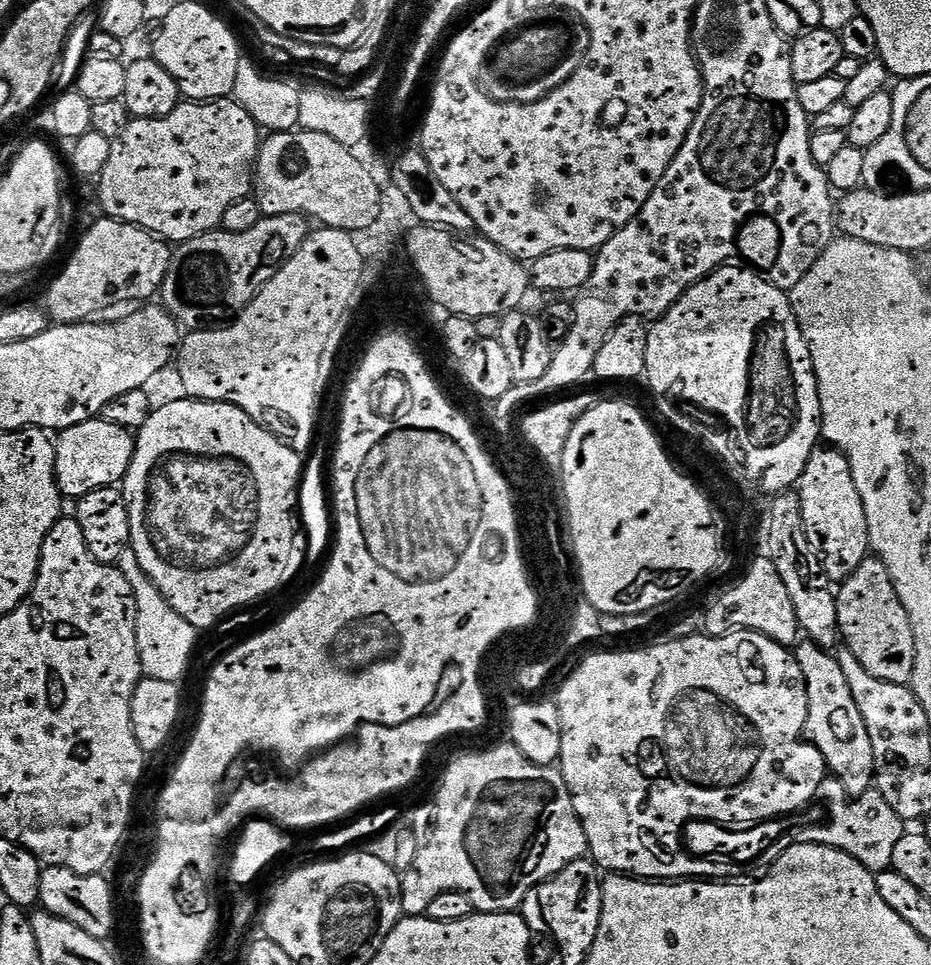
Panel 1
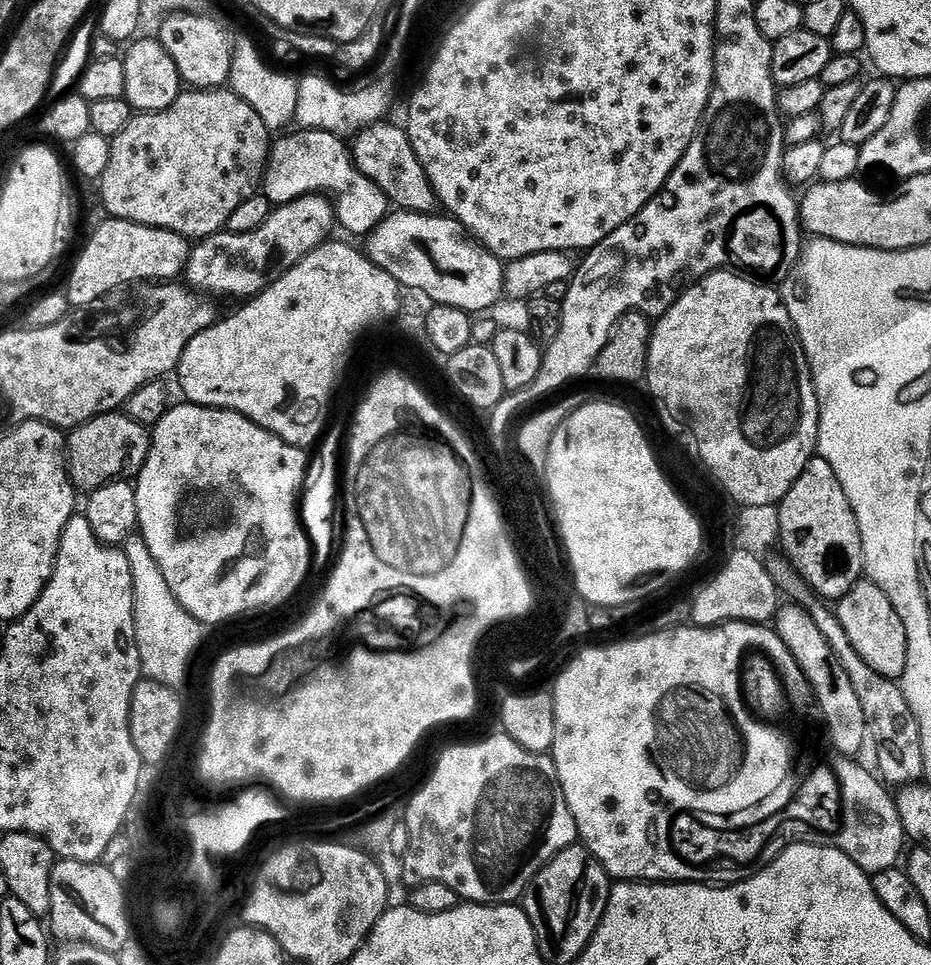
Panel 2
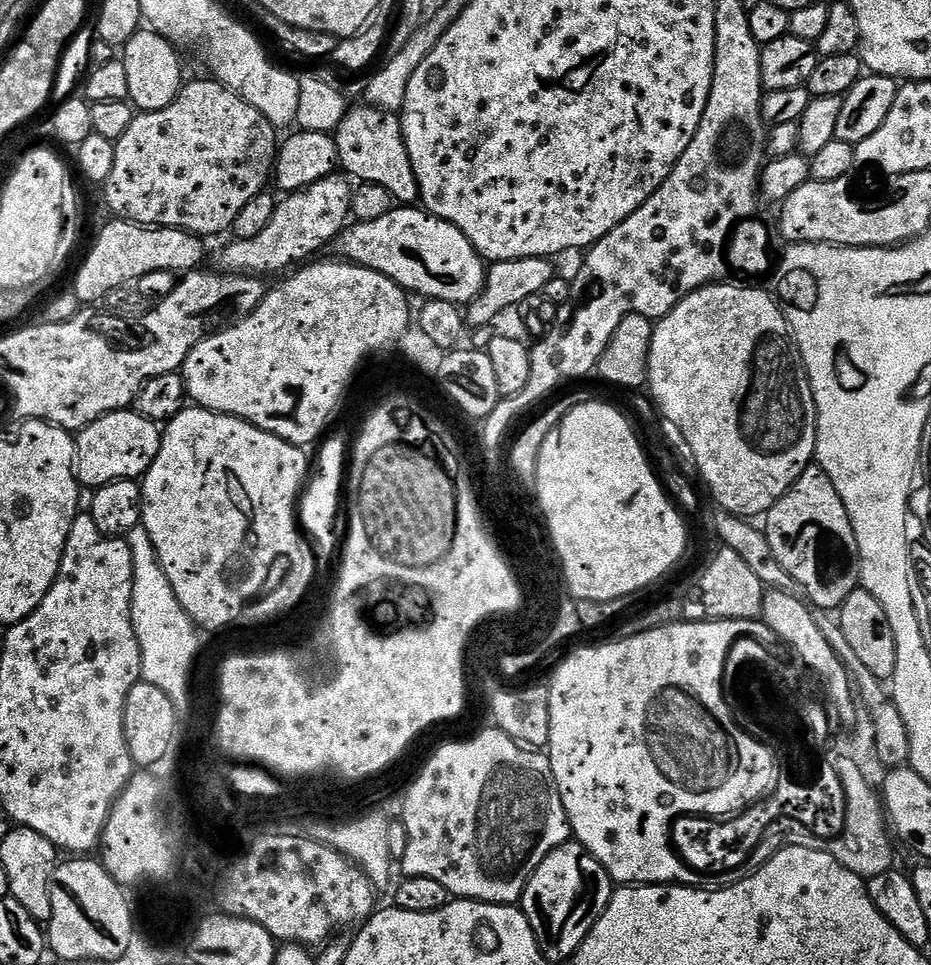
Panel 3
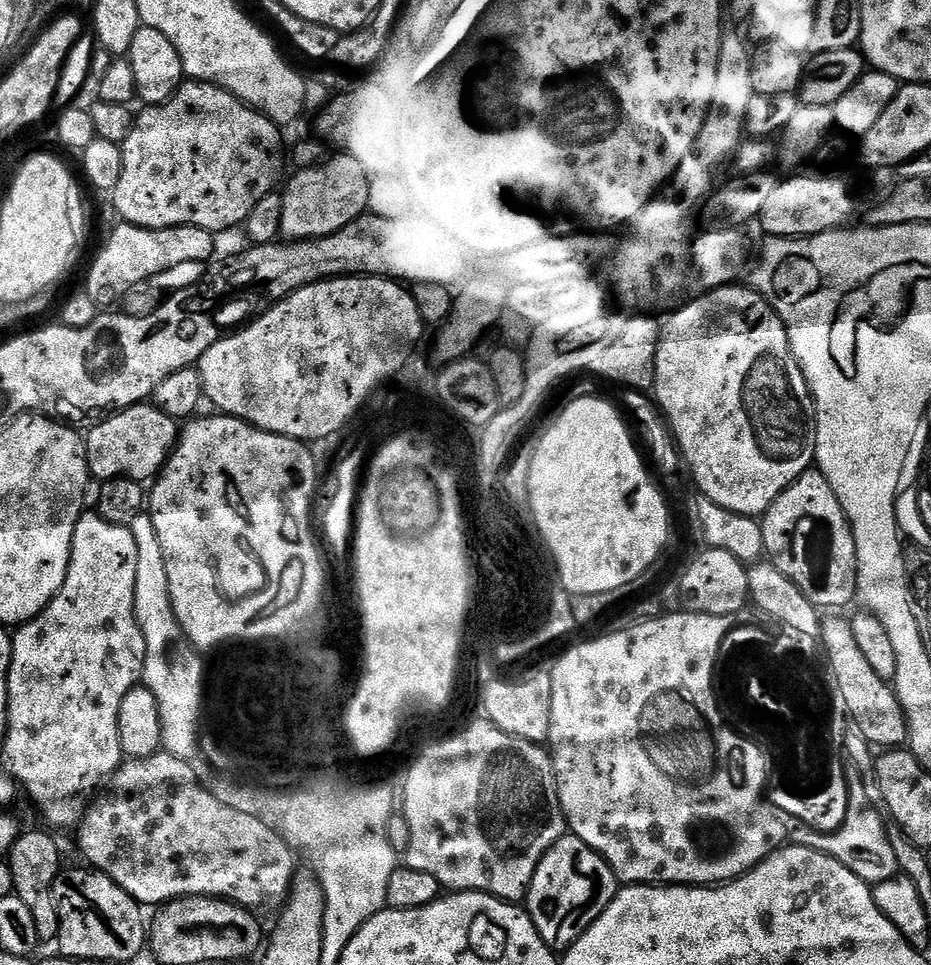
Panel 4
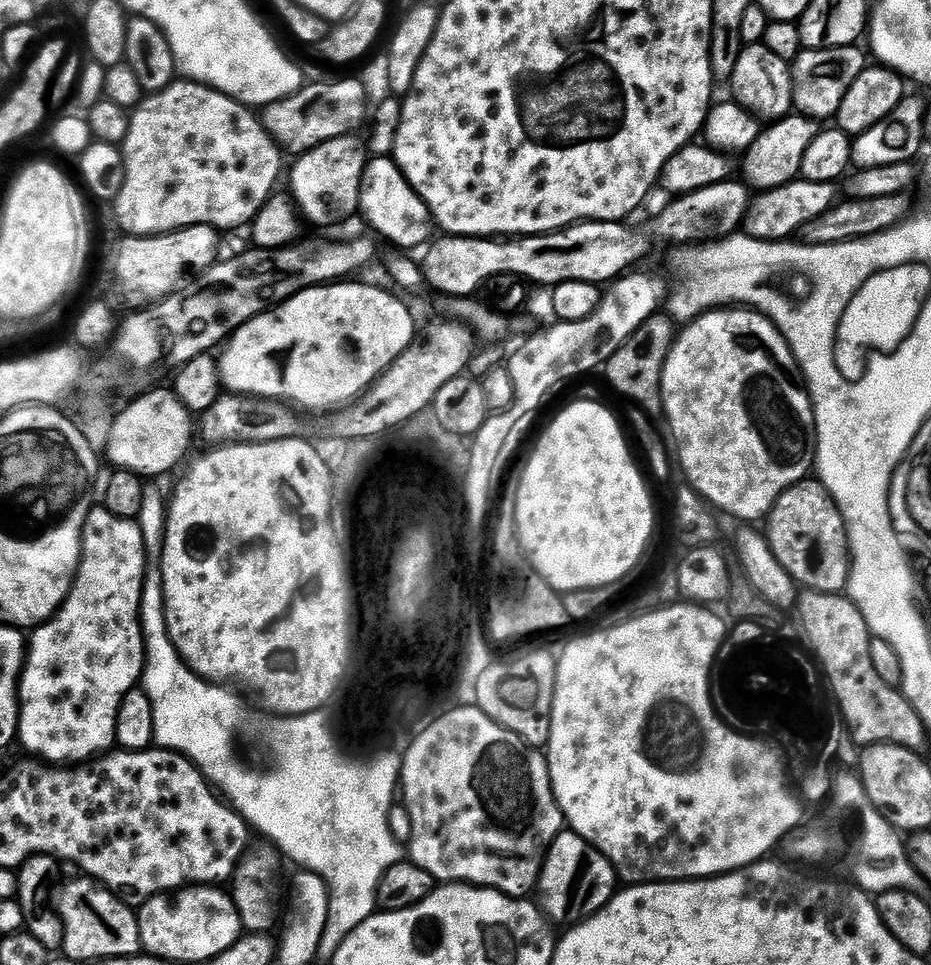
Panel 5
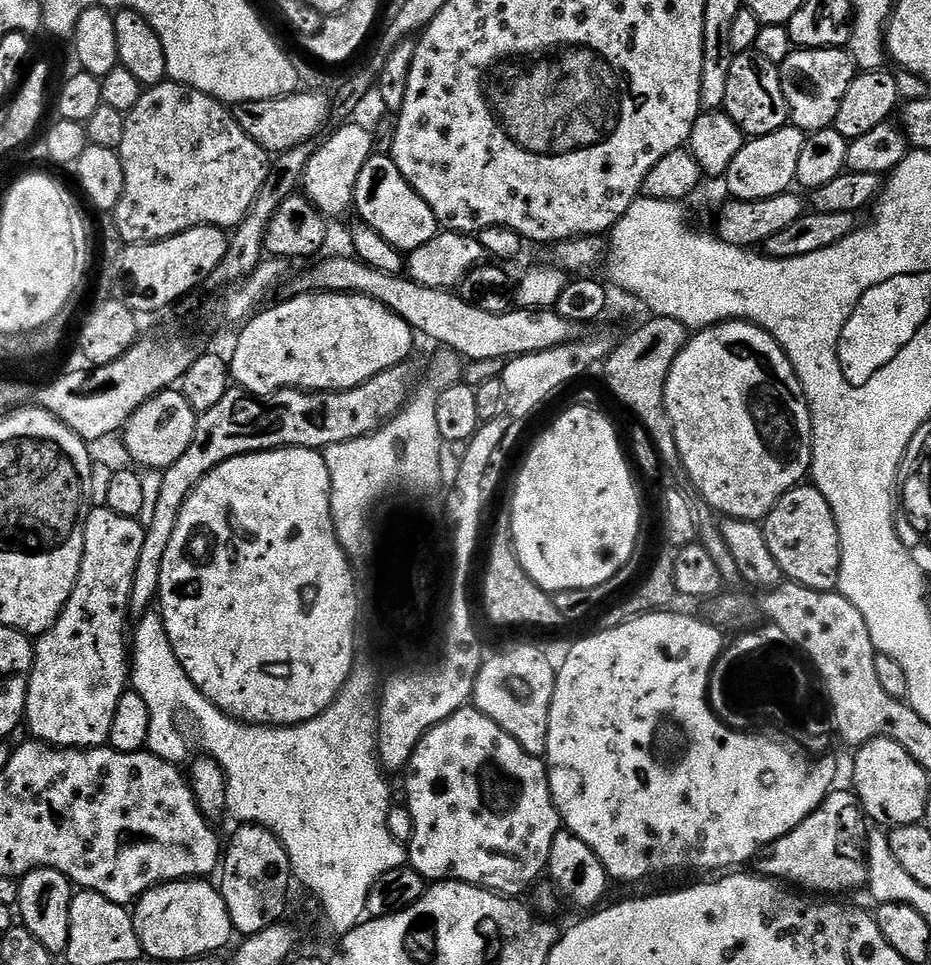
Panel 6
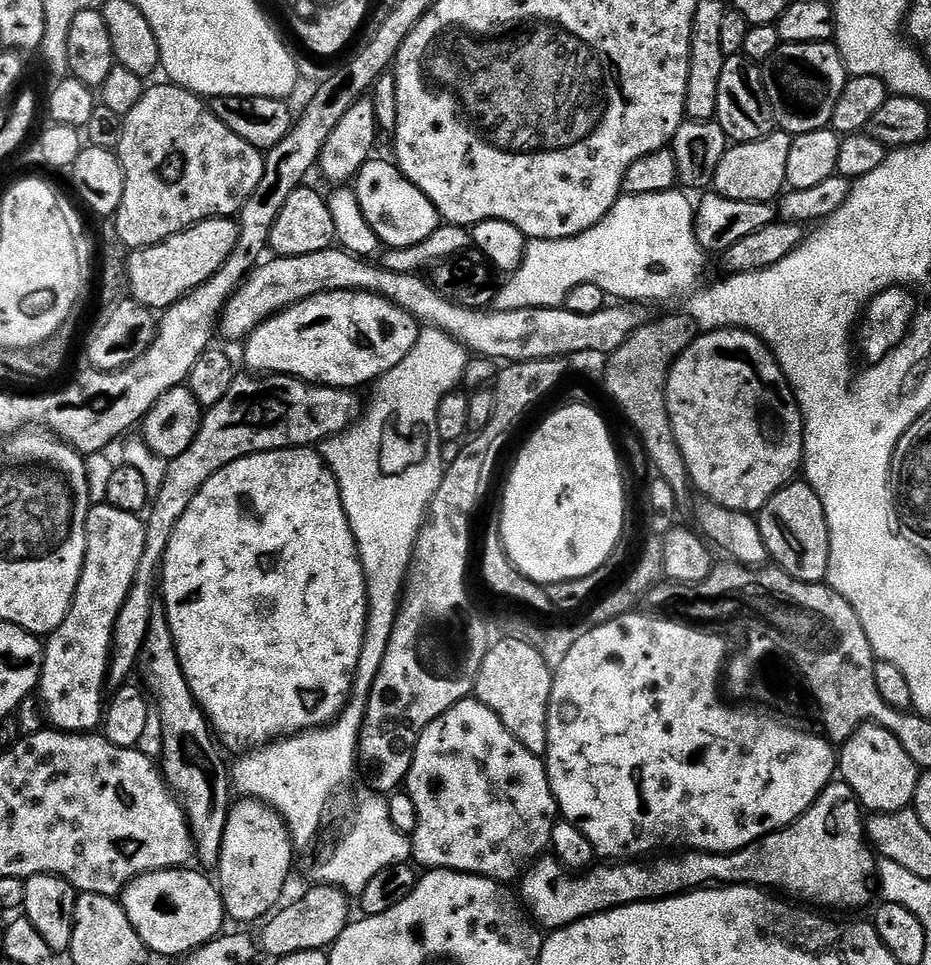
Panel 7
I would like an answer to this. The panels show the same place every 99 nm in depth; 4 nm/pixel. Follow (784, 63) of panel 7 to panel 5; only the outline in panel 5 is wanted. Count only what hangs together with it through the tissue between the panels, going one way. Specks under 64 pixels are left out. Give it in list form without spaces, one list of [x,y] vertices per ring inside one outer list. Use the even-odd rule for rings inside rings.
[[[860,46],[810,48],[801,51],[790,64],[795,111],[817,122],[831,121],[842,106],[842,98],[846,98],[846,90],[854,86],[854,78],[858,78],[865,67],[864,52]]]

